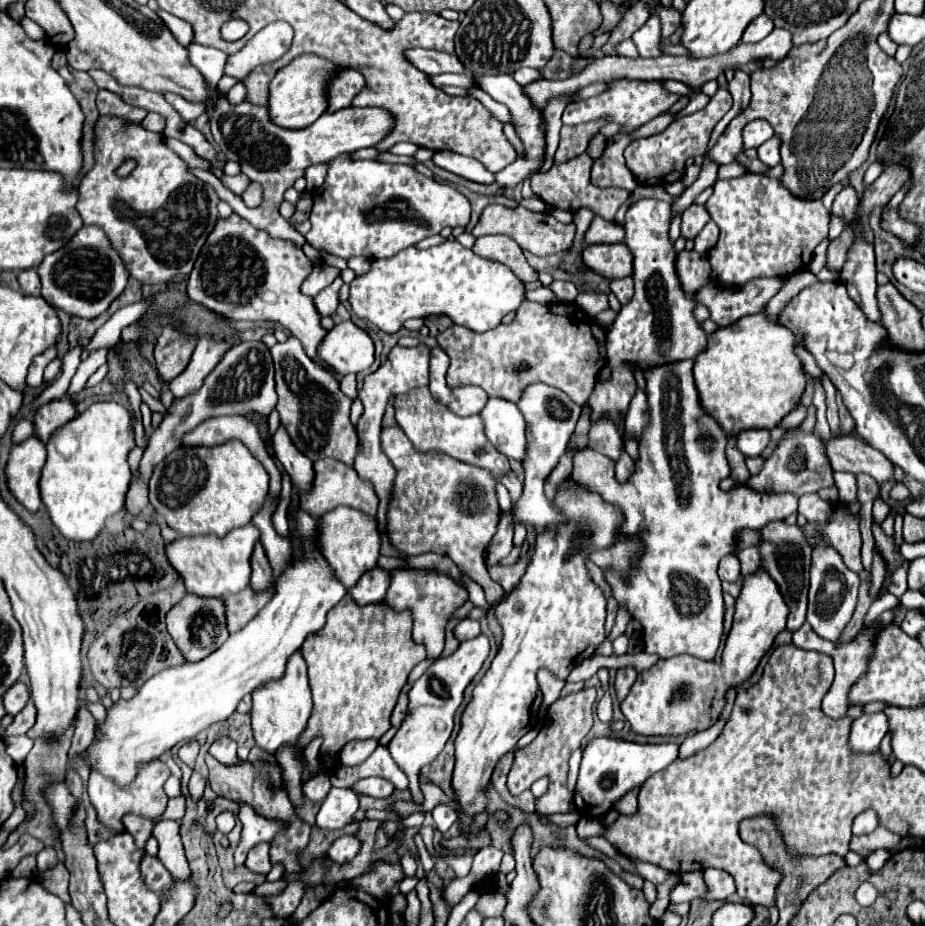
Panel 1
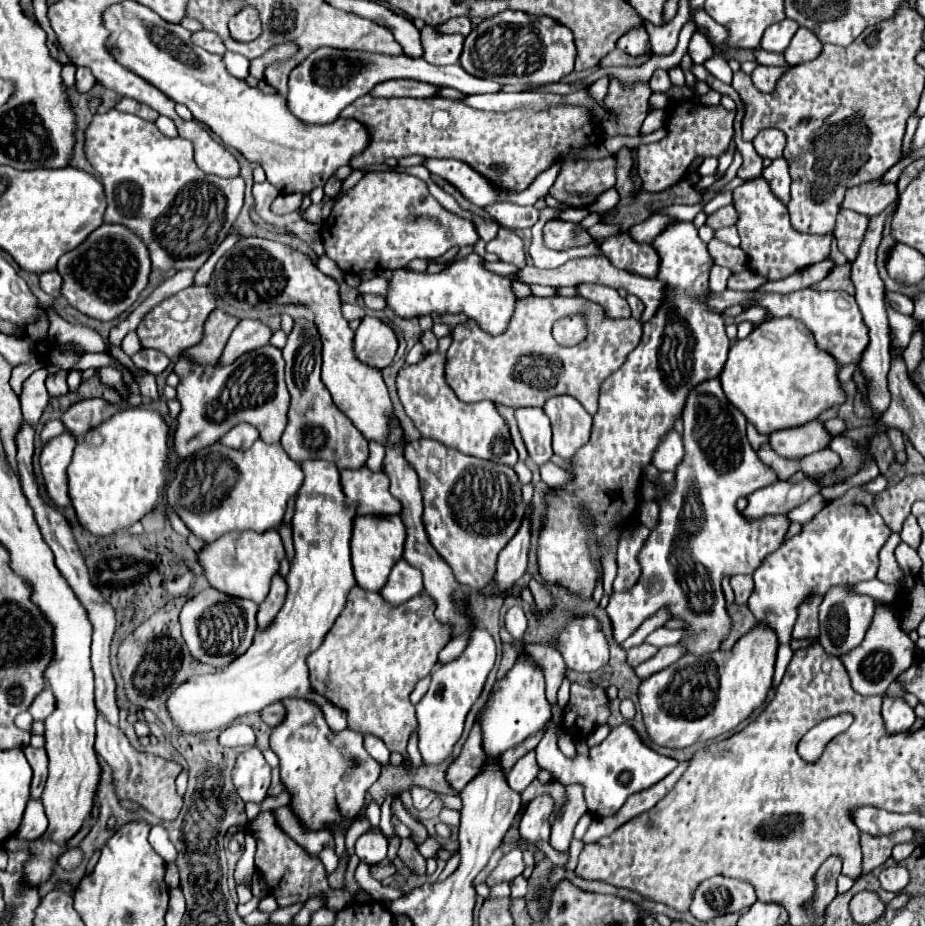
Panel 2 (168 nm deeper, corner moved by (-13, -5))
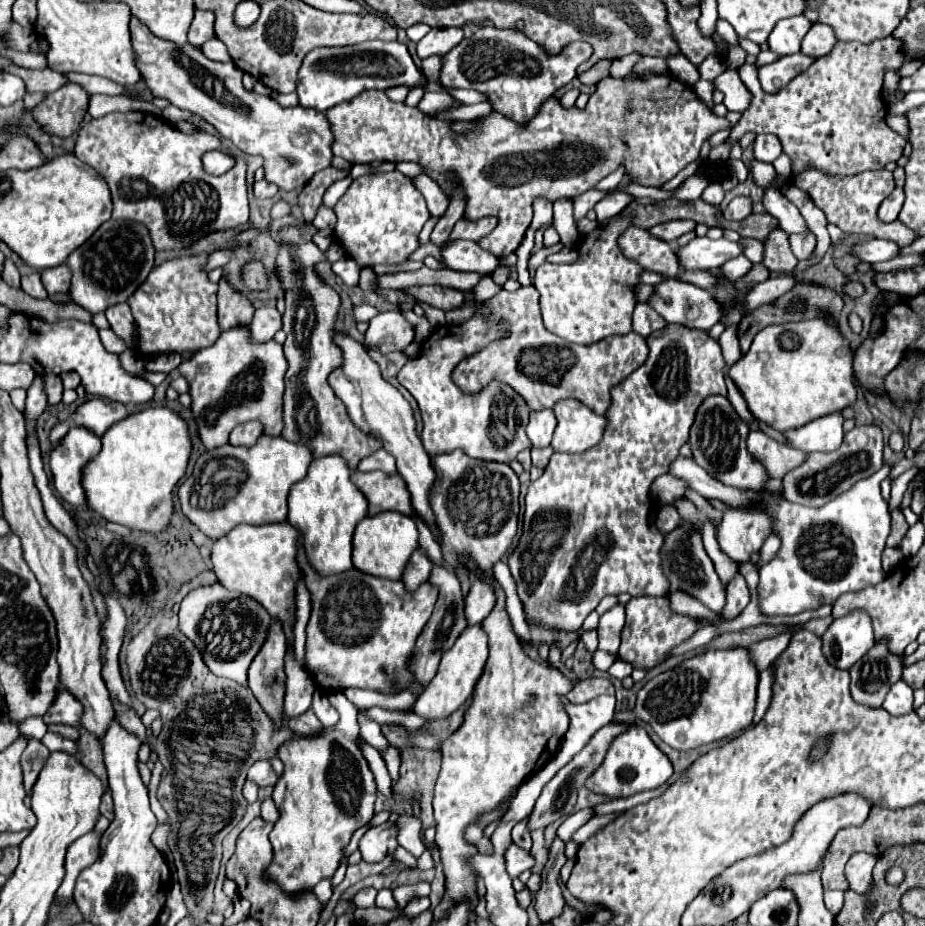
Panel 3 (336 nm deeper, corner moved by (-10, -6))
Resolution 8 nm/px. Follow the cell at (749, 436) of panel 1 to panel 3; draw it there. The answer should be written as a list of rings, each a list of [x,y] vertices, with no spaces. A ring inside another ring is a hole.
[[[829,414],[819,420],[809,422],[807,426],[801,426],[797,430],[785,432],[787,440],[793,448],[803,452],[833,452],[843,442],[843,416],[841,414]]]

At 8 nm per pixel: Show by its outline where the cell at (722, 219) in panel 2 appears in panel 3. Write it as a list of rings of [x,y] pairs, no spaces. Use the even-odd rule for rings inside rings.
[[[737,196],[737,198],[733,198],[733,200],[729,202],[729,206],[725,208],[723,216],[725,216],[727,220],[743,220],[743,218],[747,218],[747,216],[751,214],[751,206],[753,206],[751,198],[747,198],[747,196]]]

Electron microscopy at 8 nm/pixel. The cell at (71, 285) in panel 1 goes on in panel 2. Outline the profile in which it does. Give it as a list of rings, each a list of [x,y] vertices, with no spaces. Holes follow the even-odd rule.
[[[100,225],[82,245],[72,249],[70,253],[62,255],[56,269],[62,277],[62,295],[68,299],[72,307],[86,313],[92,319],[98,321],[114,321],[118,319],[128,307],[134,305],[140,291],[148,285],[150,275],[150,257],[148,249],[142,245],[142,241],[126,227],[122,225]]]

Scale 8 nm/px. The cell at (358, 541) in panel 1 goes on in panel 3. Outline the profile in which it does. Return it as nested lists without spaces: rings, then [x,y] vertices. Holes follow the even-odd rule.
[[[381,512],[377,516],[363,518],[353,536],[353,566],[365,574],[399,580],[411,554],[419,548],[419,530],[411,516],[399,512]]]

